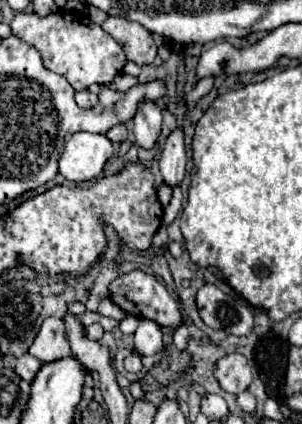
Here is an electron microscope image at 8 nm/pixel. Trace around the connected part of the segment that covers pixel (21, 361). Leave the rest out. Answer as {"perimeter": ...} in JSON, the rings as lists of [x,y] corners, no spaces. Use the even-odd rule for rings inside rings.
{"perimeter":[[[24,354],[24,356],[20,356],[20,358],[18,358],[16,374],[18,374],[22,380],[32,382],[32,380],[34,380],[34,376],[36,376],[36,372],[40,370],[40,366],[42,366],[42,362],[40,362],[40,360],[36,360],[36,358],[34,358],[34,356],[30,356],[30,354]]]}

